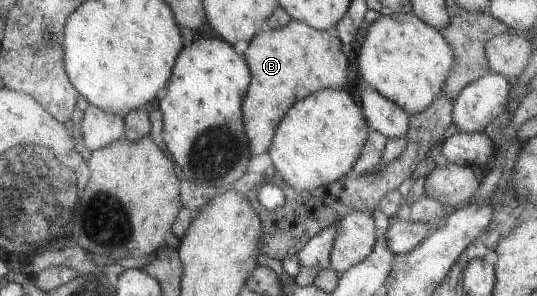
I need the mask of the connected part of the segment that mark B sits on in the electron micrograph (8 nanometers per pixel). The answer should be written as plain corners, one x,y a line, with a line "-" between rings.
291,20
280,28
264,28
248,41
242,58
247,64
250,82
241,100
241,121
243,121
242,130
247,140
249,159
268,153
275,128
291,104
314,91
336,90
342,87
347,79
349,66
347,57
341,52
341,44
342,42
332,30
316,30
297,20

